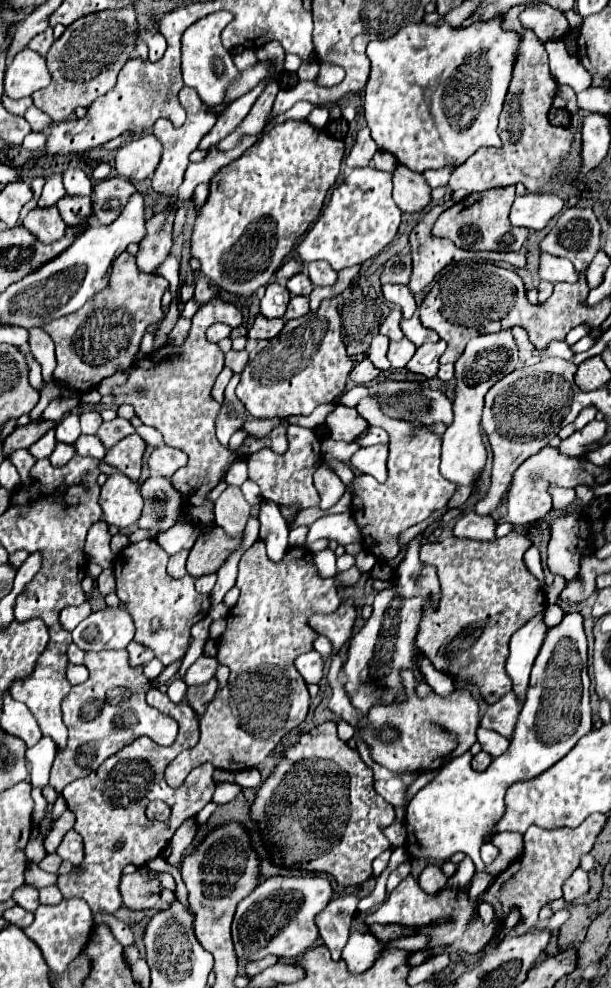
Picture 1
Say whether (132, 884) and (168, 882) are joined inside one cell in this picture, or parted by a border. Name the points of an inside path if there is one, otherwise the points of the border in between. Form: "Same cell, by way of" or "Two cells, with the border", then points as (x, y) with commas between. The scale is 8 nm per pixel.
Two cells, with the border (137, 870), (140, 872), (147, 872), (148, 874), (151, 874), (152, 876), (157, 878), (157, 880), (161, 883), (161, 888)

